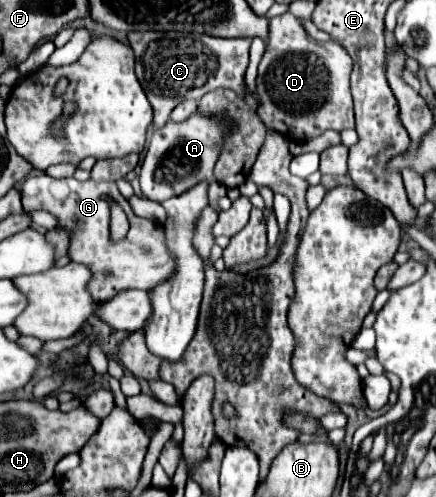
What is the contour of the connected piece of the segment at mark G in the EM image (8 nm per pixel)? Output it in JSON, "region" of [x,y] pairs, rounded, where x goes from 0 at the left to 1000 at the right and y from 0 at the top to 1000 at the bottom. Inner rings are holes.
{"region":[[[92,348],[60,356],[46,380],[46,396],[60,421],[106,421],[133,437],[133,457],[165,465],[161,517],[174,529],[193,529],[216,549],[216,565],[206,565],[206,590],[220,610],[239,610],[294,581],[349,586],[353,577],[399,557],[408,529],[404,513],[381,493],[376,457],[358,445],[307,433],[294,404],[275,392],[266,368],[220,368],[216,360],[174,364],[170,356],[124,360],[106,348]],[[257,408],[271,408],[298,445],[298,465],[280,485],[252,481]]]}

